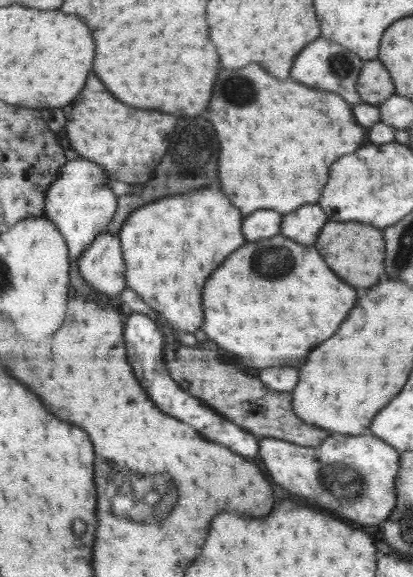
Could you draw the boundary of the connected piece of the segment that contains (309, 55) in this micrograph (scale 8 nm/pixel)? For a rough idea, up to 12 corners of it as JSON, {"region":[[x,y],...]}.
{"region":[[316,38],[290,76],[338,92],[352,106],[363,61],[342,45]]}

